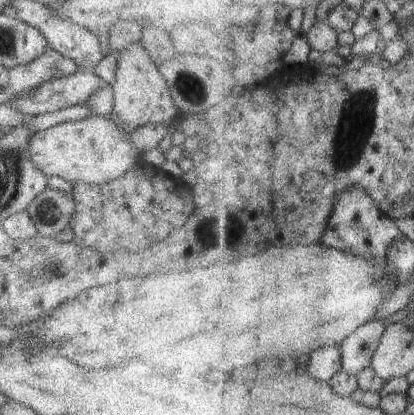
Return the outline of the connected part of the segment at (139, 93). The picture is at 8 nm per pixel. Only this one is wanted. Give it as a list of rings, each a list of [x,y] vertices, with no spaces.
[[[131,44],[125,50],[115,54],[115,84],[112,84],[114,94],[114,114],[117,114],[119,124],[127,130],[145,127],[148,124],[169,124],[176,118],[175,106],[169,88],[158,67],[143,48],[143,44]]]

